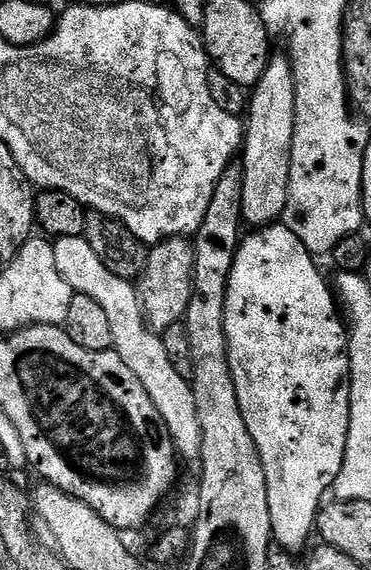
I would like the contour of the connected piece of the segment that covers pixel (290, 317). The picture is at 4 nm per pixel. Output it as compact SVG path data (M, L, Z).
M283 223L259 227L249 233L239 242L225 299L229 367L233 371L237 403L241 403L245 427L249 427L253 443L257 443L259 458L265 467L274 544L287 551L299 551L295 549L301 548L316 532L315 518L319 515L322 497L326 493L328 496L345 459L351 410L345 388L351 371L349 337L332 286L319 274L316 258L297 235Z

